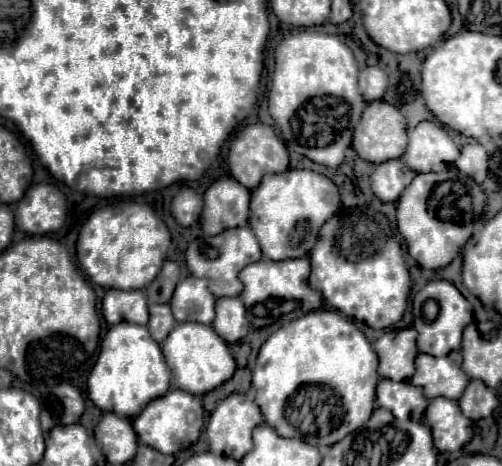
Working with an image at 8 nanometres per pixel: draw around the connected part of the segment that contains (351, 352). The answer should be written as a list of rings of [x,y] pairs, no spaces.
[[[317,309],[275,331],[261,347],[253,369],[255,403],[265,421],[283,437],[297,437],[309,445],[333,445],[361,427],[375,409],[377,355],[351,319],[337,311]]]

